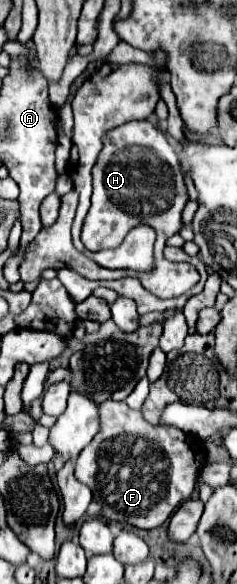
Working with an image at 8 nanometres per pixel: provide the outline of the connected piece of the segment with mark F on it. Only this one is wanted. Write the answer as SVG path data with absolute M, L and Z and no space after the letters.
M106 400L100 404L100 432L76 458L76 478L90 486L98 504L112 504L112 522L128 522L142 530L160 528L170 514L196 490L202 462L194 452L192 438L168 426L152 426L138 410L130 410L126 402Z

